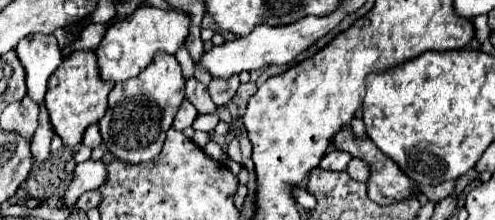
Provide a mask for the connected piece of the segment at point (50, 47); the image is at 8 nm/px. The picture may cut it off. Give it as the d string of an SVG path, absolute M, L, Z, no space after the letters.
M29 35L17 45L17 57L27 73L27 95L37 103L45 103L49 75L61 65L61 49L53 35Z

